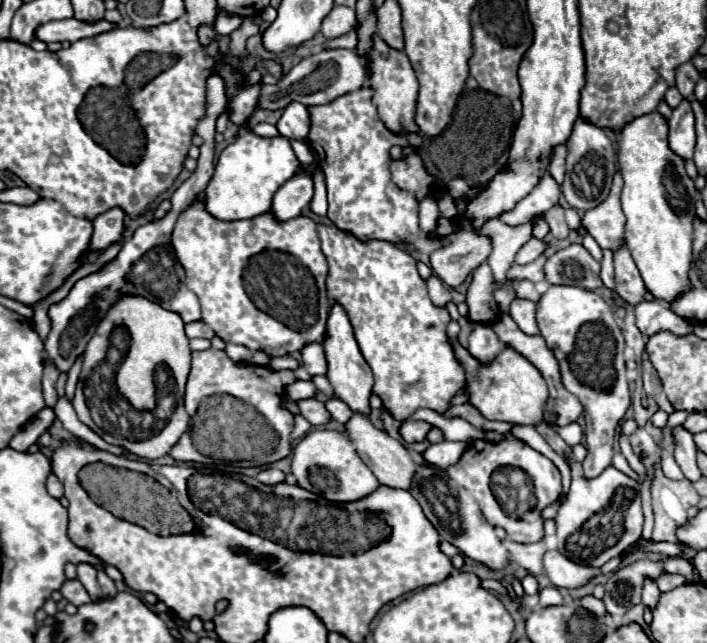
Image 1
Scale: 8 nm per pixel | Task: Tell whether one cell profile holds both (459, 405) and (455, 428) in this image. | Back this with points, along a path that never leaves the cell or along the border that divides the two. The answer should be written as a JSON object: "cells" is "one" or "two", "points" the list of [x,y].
{"cells":"two","points":[[443,415],[445,418],[465,419],[476,429],[485,433]]}

